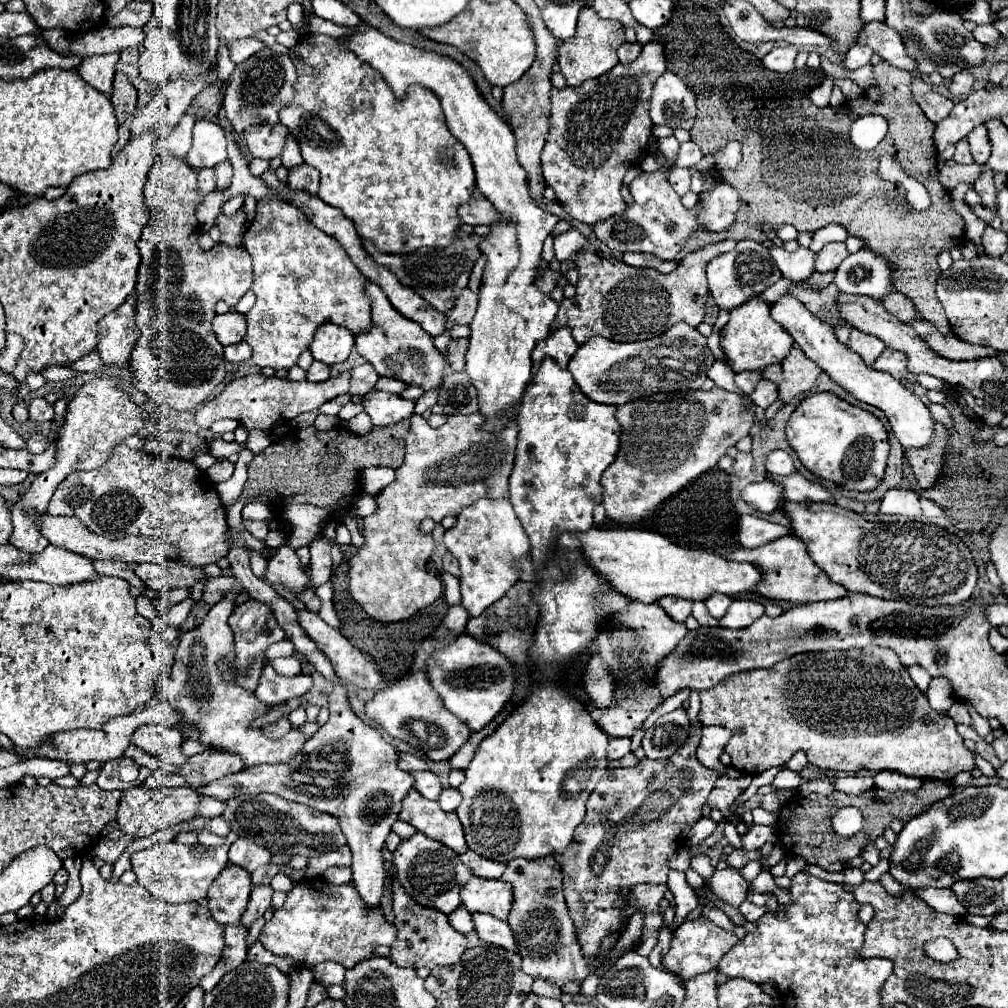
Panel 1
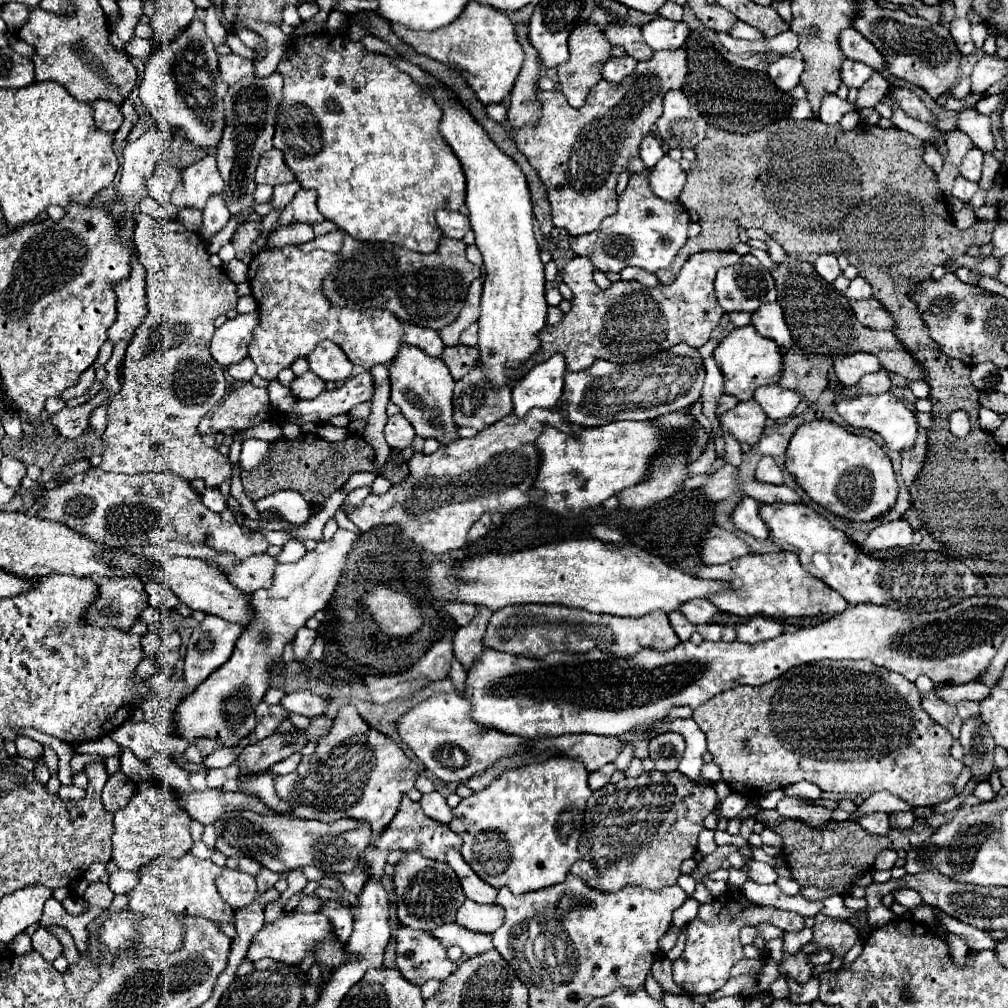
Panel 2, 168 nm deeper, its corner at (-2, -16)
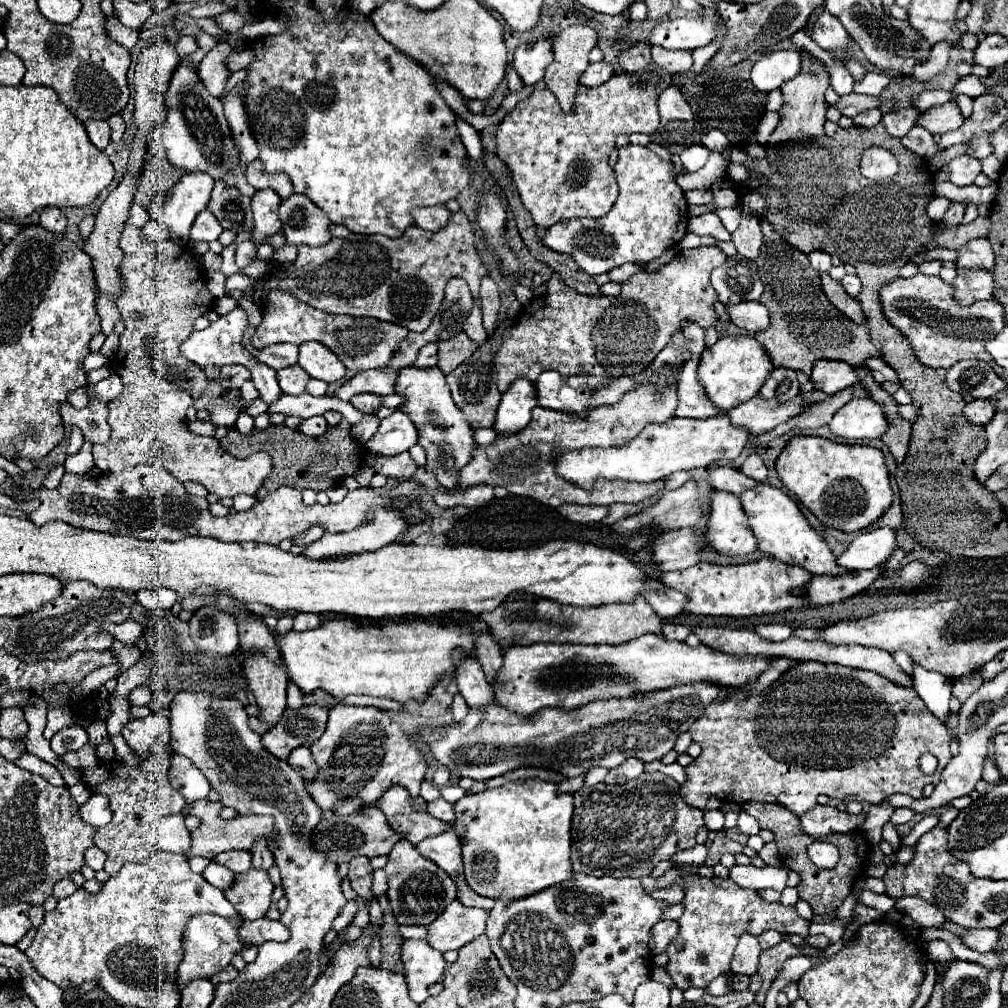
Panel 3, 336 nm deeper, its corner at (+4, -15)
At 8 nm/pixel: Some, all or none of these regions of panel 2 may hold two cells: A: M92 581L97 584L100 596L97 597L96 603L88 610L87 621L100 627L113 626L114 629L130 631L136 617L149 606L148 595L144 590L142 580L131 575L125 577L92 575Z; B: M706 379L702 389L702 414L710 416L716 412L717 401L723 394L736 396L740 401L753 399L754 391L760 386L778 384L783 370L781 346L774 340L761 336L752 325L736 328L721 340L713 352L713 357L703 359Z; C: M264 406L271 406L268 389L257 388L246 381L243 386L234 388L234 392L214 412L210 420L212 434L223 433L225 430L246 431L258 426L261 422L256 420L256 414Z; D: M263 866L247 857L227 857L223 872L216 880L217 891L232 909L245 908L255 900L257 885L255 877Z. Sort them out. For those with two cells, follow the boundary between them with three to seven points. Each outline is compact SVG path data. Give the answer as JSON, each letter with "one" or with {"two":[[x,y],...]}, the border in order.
{"A":"one","B":{"two":[[713,357],[723,376],[724,393]]},"C":"one","D":{"two":[[225,867],[249,873],[254,877]]}}

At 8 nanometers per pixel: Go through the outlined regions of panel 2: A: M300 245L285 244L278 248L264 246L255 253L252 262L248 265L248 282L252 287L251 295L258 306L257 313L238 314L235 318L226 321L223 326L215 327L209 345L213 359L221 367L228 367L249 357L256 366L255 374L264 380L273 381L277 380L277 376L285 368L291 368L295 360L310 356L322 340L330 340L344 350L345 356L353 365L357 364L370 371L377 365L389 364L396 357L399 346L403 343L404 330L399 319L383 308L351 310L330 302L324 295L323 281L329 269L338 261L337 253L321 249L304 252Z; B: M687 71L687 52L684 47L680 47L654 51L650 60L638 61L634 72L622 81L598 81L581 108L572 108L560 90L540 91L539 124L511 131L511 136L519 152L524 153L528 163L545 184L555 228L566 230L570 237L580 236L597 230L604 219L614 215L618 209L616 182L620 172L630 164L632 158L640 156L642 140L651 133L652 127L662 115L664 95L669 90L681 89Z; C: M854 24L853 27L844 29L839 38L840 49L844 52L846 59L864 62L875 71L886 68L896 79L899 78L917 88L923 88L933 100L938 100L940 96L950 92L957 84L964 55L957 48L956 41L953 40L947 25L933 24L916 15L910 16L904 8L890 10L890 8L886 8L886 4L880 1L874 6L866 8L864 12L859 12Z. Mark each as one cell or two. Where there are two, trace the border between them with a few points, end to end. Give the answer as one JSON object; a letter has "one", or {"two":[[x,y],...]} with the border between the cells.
{"A":{"two":[[257,312],[258,323],[254,327],[251,339],[247,345],[248,356]]},"B":"one","C":{"two":[[853,28],[859,31],[881,53],[887,63],[887,68]]}}

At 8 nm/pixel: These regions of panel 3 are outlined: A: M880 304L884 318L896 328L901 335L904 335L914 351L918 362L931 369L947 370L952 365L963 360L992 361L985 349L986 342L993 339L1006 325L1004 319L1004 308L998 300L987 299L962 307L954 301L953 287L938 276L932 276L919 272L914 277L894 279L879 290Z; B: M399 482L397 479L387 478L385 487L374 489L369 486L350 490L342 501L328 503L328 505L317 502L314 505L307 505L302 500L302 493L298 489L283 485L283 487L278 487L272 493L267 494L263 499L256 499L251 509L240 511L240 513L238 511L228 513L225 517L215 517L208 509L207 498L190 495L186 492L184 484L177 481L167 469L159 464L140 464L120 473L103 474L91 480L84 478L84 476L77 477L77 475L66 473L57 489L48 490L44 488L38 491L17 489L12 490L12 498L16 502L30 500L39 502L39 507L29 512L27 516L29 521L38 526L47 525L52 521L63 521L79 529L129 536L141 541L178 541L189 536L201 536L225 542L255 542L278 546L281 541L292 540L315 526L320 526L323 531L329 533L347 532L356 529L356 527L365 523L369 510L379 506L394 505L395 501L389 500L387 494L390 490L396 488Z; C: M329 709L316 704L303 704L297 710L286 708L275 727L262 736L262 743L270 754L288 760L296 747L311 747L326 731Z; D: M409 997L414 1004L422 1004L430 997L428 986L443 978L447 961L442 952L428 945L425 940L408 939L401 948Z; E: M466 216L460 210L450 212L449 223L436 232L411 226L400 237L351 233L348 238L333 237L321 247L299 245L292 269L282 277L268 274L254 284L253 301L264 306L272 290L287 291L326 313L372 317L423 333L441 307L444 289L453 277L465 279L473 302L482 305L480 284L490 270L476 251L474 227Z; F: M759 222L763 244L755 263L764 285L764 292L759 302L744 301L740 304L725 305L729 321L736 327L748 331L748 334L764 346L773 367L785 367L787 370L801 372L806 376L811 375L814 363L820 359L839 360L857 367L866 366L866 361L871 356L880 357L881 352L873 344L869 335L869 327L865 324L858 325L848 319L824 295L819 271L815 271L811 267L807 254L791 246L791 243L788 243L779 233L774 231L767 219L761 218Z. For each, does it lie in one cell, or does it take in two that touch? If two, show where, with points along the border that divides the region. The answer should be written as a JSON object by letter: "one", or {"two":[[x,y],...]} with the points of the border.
{"A":"one","B":"one","C":"one","D":"one","E":"one","F":{"two":[[758,302],[767,310],[769,323],[765,329],[758,330],[752,335]]}}

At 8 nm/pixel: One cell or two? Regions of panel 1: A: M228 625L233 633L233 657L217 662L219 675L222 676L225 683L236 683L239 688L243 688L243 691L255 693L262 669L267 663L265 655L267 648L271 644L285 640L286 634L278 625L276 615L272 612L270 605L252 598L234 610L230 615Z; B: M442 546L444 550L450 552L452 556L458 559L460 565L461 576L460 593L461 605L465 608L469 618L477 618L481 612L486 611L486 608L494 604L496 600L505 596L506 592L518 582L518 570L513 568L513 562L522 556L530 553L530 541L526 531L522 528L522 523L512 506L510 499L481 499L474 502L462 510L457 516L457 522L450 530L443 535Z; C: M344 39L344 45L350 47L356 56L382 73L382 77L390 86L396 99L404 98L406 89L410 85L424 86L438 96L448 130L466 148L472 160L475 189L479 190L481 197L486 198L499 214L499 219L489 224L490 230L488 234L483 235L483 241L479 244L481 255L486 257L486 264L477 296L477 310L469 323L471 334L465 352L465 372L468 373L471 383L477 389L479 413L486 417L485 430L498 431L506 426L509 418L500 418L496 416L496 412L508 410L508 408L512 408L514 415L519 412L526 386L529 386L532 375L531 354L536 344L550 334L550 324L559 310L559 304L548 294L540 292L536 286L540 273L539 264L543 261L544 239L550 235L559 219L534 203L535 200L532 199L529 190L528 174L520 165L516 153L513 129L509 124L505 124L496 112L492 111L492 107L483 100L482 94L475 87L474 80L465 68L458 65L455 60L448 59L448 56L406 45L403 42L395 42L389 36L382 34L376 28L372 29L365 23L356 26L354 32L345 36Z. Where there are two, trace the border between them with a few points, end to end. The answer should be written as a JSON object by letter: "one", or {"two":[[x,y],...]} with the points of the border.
{"A":"one","B":"one","C":"one"}

